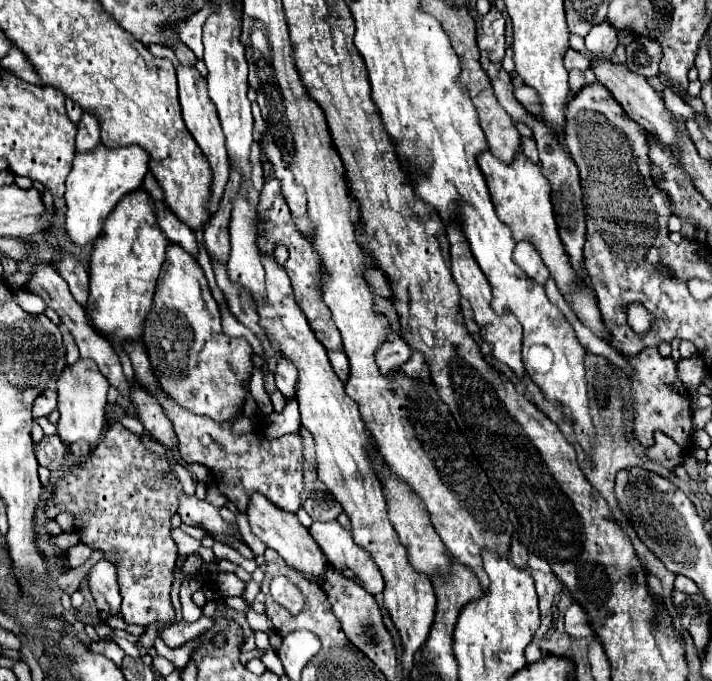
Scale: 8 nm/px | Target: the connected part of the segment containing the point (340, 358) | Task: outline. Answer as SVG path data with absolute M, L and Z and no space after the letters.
M330 352L328 356L330 356L330 362L332 362L332 366L334 366L336 376L338 376L342 382L348 380L348 358L344 356L344 352Z

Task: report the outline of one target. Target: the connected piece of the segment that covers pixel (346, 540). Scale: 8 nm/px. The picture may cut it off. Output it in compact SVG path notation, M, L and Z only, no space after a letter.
M334 520L334 522L314 522L310 534L322 548L328 564L340 570L342 576L356 580L372 596L384 590L384 580L380 576L380 570L368 556L368 552L364 552L354 544L352 532L344 530Z

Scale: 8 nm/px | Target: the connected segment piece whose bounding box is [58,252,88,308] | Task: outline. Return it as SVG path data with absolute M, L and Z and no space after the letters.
M62 252L58 272L68 282L70 292L78 300L78 304L86 308L86 302L88 302L88 274L86 274L84 266L80 264L80 260Z

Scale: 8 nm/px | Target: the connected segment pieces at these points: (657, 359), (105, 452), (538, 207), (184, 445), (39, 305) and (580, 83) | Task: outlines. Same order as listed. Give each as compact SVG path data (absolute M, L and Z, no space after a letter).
M644 348L640 356L626 358L632 366L634 374L630 380L630 392L634 400L634 438L642 446L654 444L654 432L662 430L670 436L684 454L688 452L688 444L692 438L692 410L690 410L690 394L678 378L676 362L672 358L662 358L656 348Z
M110 422L90 458L76 462L58 478L54 496L44 504L48 518L56 518L64 510L72 512L74 532L80 536L80 542L92 550L100 550L104 560L110 560L118 568L126 624L148 626L174 618L170 586L178 548L170 534L170 518L178 508L182 484L170 486L162 478L164 468L166 460L148 452L134 432L126 430L120 422Z
M486 150L478 156L478 166L486 178L496 214L512 230L512 238L516 242L528 240L534 244L536 252L540 254L542 262L550 270L550 276L554 278L558 290L562 292L564 300L570 304L570 308L574 310L578 320L584 326L588 326L598 338L610 342L608 330L604 328L604 322L600 320L600 310L598 310L594 292L588 288L588 282L576 284L576 280L580 280L580 276L576 276L576 272L572 272L572 264L568 264L568 258L564 256L564 246L560 244L558 228L554 222L554 210L552 210L552 202L550 202L550 184L544 178L540 166L530 162L522 152L514 158L512 164L504 164L498 158L494 158L490 150Z
M126 340L122 346L126 346L124 352L132 360L136 380L140 380L140 384L152 396L156 396L160 400L160 404L164 406L164 412L170 418L174 432L178 436L178 442L180 442L178 444L180 456L186 464L198 462L198 464L204 464L206 468L210 468L210 472L218 480L217 486L220 488L220 492L230 502L234 502L240 512L246 512L252 492L262 492L268 500L272 500L272 504L276 504L278 508L284 508L286 512L298 512L300 494L304 488L302 436L282 436L282 438L274 438L274 440L270 440L268 436L252 434L252 432L244 434L244 436L234 436L230 432L232 422L214 422L212 418L186 412L174 400L170 400L168 394L164 394L158 388L158 382L152 374L144 344Z
M18 290L14 292L14 300L22 306L28 306L28 312L30 314L42 314L46 310L46 304L36 296L36 294L30 294L26 290Z
M570 70L570 94L568 94L568 100L572 96L576 96L576 92L580 92L580 88L586 86L586 80L584 80L584 72L580 70Z

